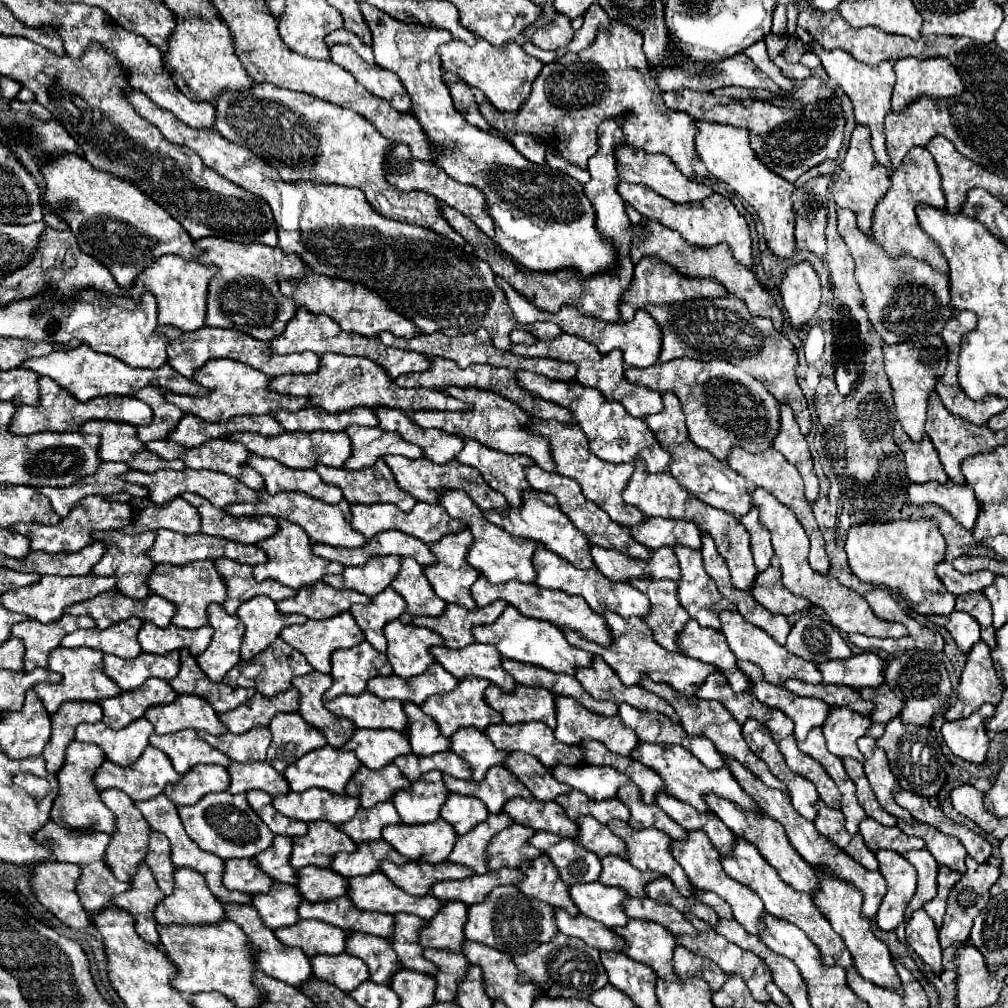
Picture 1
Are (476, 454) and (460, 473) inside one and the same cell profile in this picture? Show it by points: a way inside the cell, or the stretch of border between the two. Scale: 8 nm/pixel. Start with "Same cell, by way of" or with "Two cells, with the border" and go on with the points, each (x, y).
Two cells, with the border (456, 460), (462, 464), (477, 468), (484, 477), (484, 480), (490, 485), (490, 488), (501, 492), (506, 497), (509, 507)

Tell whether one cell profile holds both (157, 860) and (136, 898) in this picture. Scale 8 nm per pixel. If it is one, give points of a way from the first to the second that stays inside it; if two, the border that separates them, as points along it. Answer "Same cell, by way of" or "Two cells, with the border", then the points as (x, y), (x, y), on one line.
Two cells, with the border (143, 863), (148, 865), (153, 877), (156, 879), (157, 885), (164, 892), (165, 896)

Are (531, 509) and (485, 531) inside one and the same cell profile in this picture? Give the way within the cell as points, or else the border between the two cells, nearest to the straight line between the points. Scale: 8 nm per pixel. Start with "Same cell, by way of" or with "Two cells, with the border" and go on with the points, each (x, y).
Two cells, with the border (485, 513), (484, 516), (492, 524), (499, 526), (508, 534), (527, 538), (528, 540), (537, 540), (541, 542), (541, 545)

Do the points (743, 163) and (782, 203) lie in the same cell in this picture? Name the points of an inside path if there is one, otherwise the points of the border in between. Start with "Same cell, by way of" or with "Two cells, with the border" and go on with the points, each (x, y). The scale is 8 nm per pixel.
Same cell, by way of (771, 201)

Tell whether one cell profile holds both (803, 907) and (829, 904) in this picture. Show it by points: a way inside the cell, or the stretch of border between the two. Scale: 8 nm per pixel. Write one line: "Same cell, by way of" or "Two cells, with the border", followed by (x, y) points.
Two cells, with the border (813, 896), (816, 906), (819, 906), (824, 916), (828, 918), (836, 934), (842, 937), (848, 952), (850, 952), (855, 962), (855, 968)

